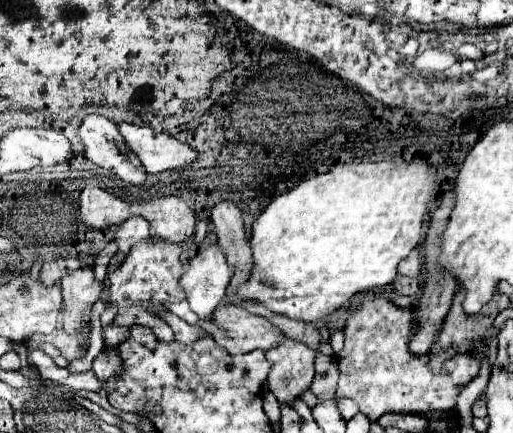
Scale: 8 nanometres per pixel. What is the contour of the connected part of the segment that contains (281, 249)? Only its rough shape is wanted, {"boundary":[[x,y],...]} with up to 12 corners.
{"boundary":[[338,166],[252,224],[238,300],[318,322],[420,242],[436,172]]}

